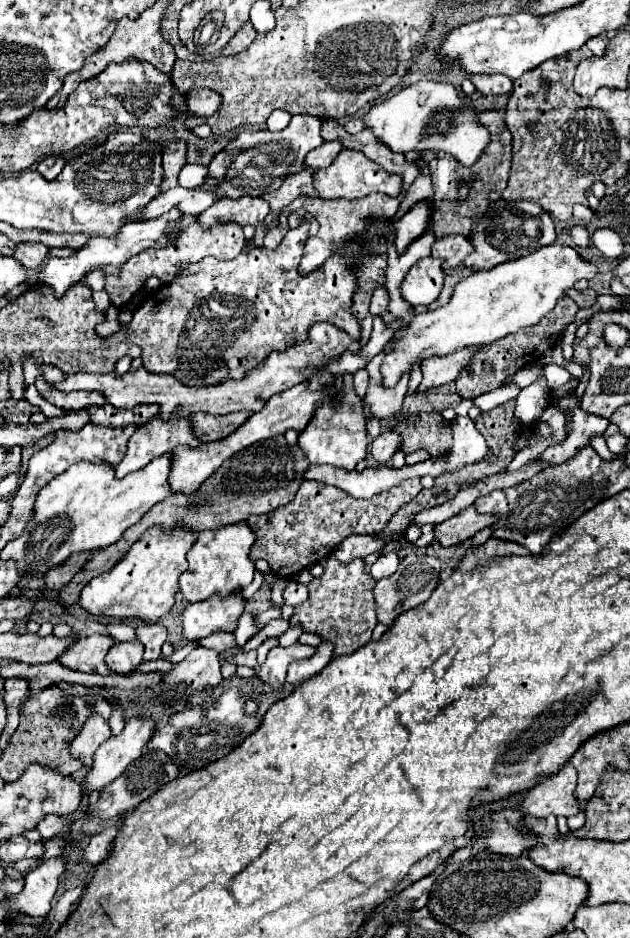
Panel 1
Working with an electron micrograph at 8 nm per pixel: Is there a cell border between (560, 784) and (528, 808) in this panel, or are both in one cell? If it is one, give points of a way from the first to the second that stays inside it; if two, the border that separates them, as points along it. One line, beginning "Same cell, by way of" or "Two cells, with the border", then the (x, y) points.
Same cell, by way of (547, 799)

